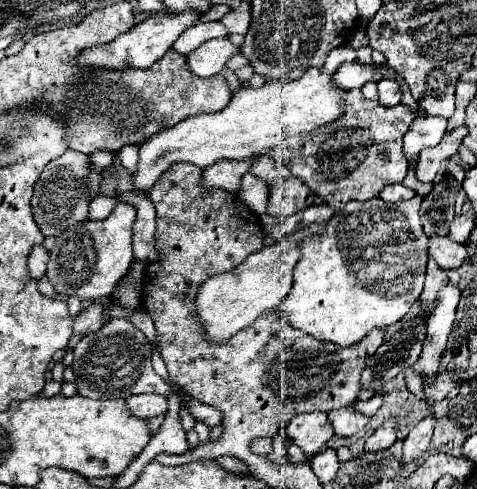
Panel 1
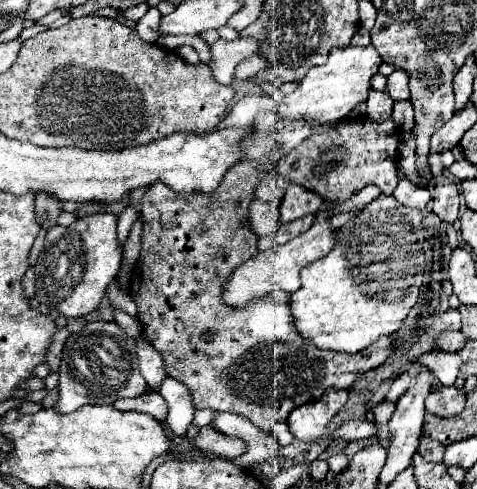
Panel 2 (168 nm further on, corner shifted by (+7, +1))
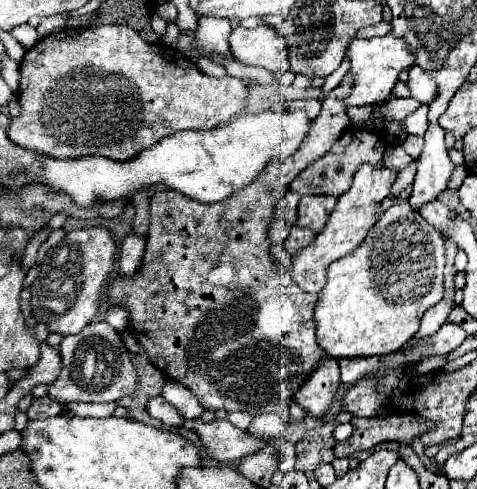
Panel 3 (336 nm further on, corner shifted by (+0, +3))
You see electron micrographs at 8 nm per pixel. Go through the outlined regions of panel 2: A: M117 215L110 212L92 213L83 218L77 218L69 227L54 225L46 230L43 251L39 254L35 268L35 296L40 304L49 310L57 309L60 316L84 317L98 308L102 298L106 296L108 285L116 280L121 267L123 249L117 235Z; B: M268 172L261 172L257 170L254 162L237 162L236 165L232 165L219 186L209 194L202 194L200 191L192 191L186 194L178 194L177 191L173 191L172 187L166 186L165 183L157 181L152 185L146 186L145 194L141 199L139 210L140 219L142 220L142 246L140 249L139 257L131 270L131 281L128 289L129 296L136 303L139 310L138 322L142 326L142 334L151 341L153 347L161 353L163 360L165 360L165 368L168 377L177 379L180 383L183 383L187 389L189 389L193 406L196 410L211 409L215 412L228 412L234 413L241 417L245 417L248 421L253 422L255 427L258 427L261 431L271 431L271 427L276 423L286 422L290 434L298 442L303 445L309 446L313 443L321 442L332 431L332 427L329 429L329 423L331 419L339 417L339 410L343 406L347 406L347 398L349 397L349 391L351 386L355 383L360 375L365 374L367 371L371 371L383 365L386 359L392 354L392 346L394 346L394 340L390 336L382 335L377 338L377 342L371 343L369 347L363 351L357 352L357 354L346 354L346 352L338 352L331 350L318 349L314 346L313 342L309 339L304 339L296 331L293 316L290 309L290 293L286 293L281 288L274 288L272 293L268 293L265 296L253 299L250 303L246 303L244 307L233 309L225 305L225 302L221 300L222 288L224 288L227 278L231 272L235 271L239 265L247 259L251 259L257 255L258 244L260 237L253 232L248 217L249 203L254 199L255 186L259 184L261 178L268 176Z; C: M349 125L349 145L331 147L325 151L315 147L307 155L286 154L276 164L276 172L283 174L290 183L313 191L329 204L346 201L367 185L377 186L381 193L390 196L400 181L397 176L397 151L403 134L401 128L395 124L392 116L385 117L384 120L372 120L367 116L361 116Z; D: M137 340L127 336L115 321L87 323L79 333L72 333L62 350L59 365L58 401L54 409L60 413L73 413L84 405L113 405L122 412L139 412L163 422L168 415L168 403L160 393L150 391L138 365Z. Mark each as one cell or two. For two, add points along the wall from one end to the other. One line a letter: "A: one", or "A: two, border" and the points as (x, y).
A: one
B: two, border (348, 392), (341, 389), (329, 389), (318, 398), (297, 406), (288, 415), (286, 422)
C: one
D: two, border (149, 389), (136, 396), (117, 398), (111, 404)

